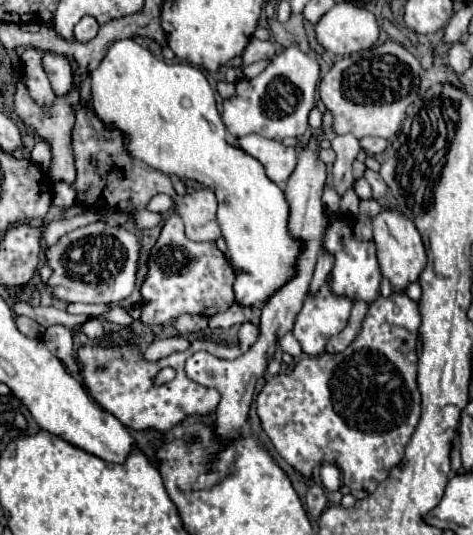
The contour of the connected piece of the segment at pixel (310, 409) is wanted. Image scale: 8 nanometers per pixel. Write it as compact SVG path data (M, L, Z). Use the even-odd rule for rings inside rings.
M396 290L388 298L380 294L368 308L362 332L344 352L324 352L324 356L320 354L302 358L294 366L292 374L274 376L258 394L258 416L276 452L309 479L306 506L310 516L318 518L328 505L324 488L310 479L312 470L318 464L336 464L342 470L342 482L350 488L350 494L356 500L362 500L370 496L376 486L386 478L390 468L402 460L406 442L410 440L420 418L420 392L416 386L418 326L420 314L416 302Z

